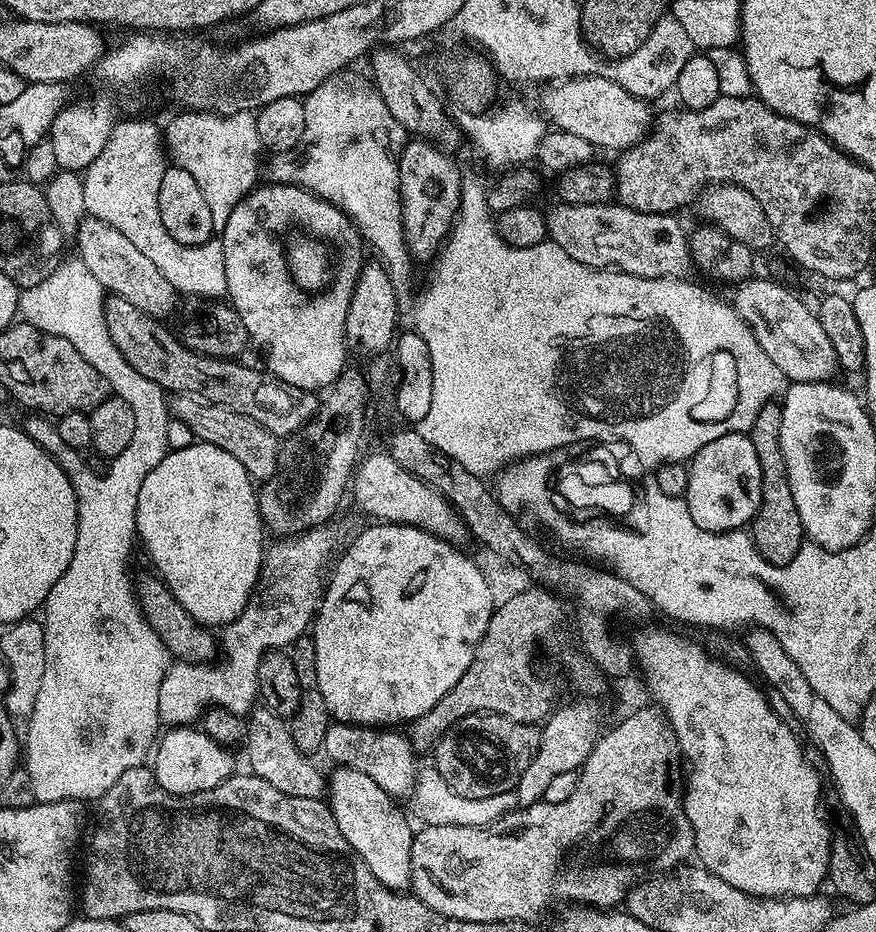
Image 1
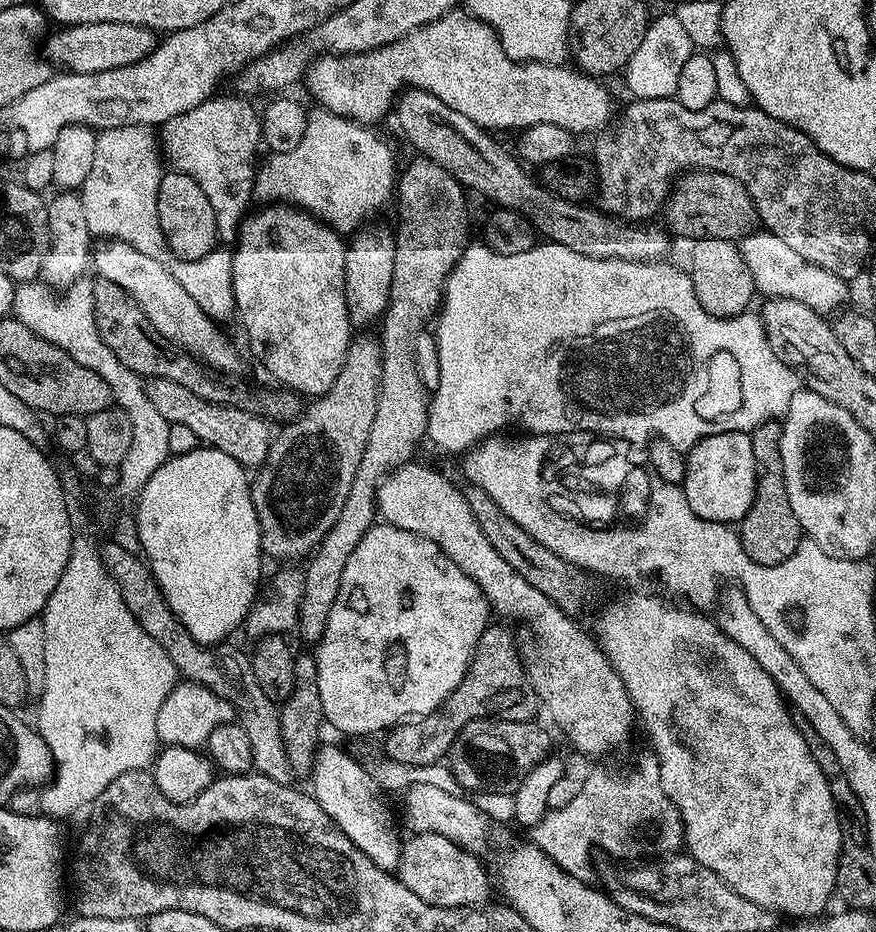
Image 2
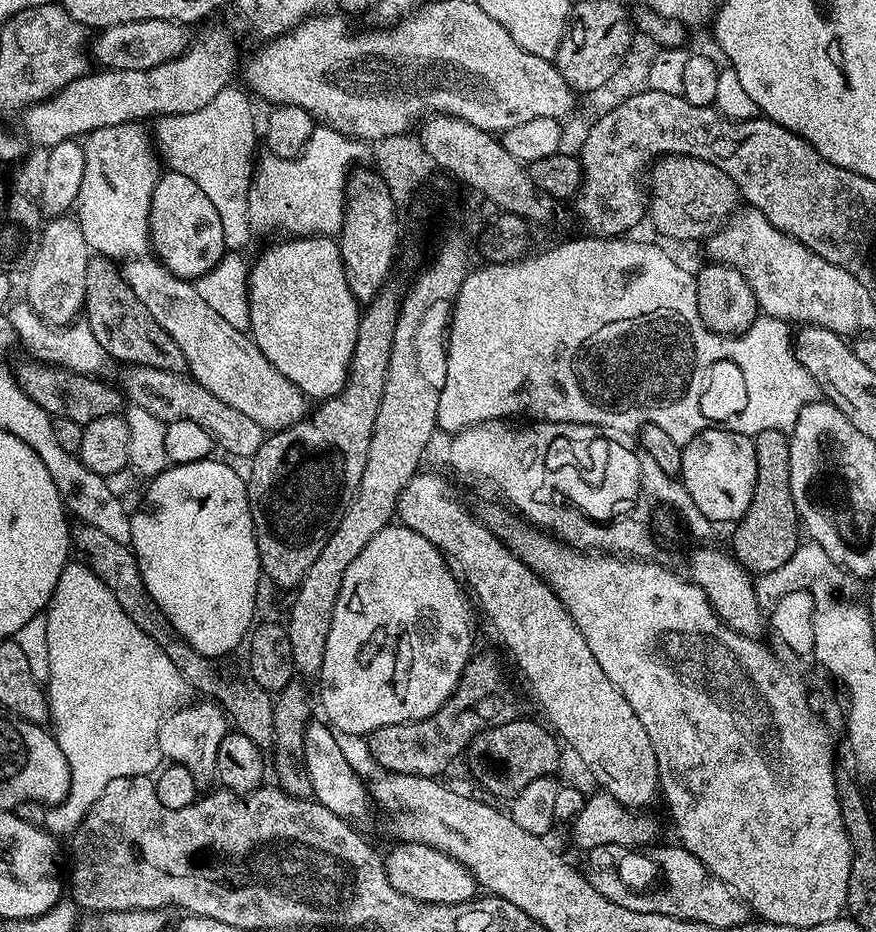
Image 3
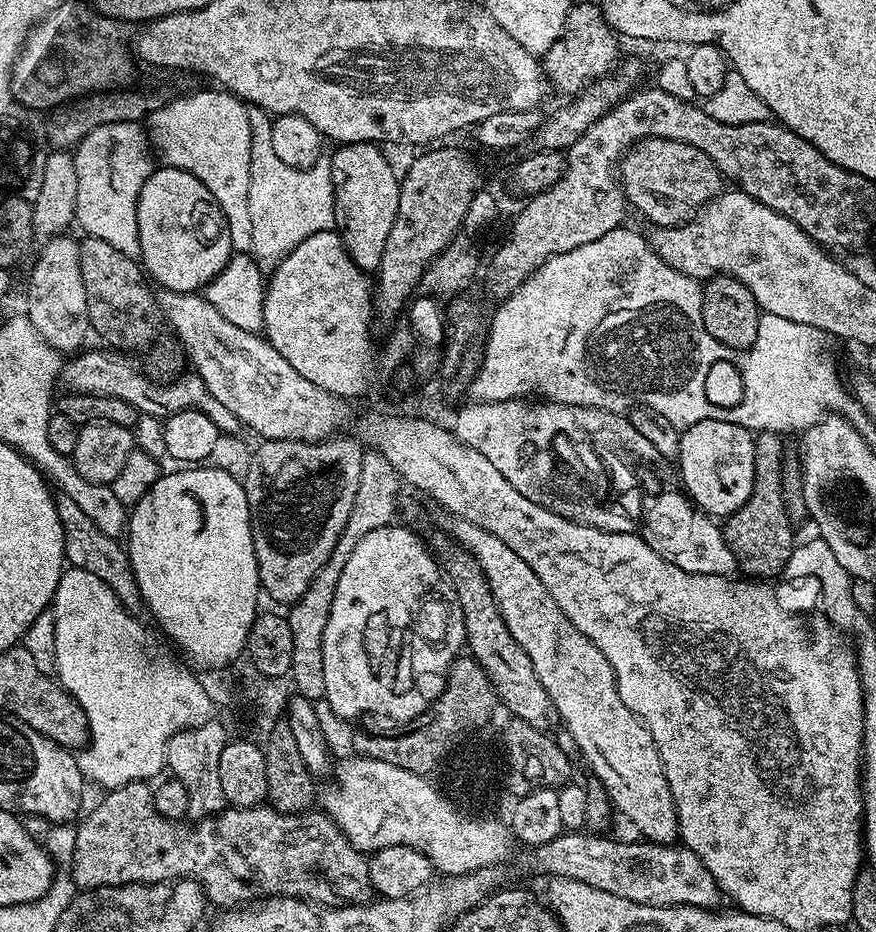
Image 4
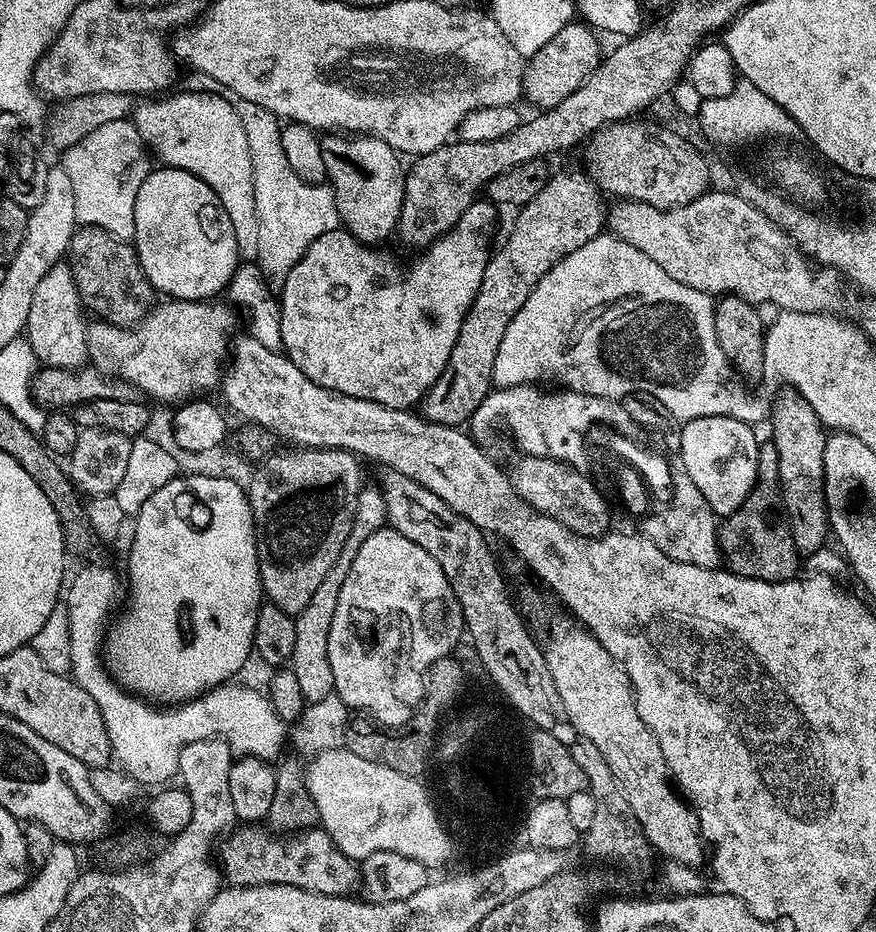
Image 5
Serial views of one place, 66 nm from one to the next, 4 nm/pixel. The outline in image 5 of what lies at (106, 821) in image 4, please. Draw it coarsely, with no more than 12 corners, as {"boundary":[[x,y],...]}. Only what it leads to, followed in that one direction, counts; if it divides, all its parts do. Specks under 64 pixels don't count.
{"boundary":[[236,826],[219,841],[223,879],[335,896],[357,865],[319,826]]}

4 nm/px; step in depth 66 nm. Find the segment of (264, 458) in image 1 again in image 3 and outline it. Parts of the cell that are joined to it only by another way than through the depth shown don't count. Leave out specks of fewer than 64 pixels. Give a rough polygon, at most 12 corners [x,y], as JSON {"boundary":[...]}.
{"boundary":[[123,369],[132,404],[169,422],[192,419],[236,456],[265,431],[184,372]]}

